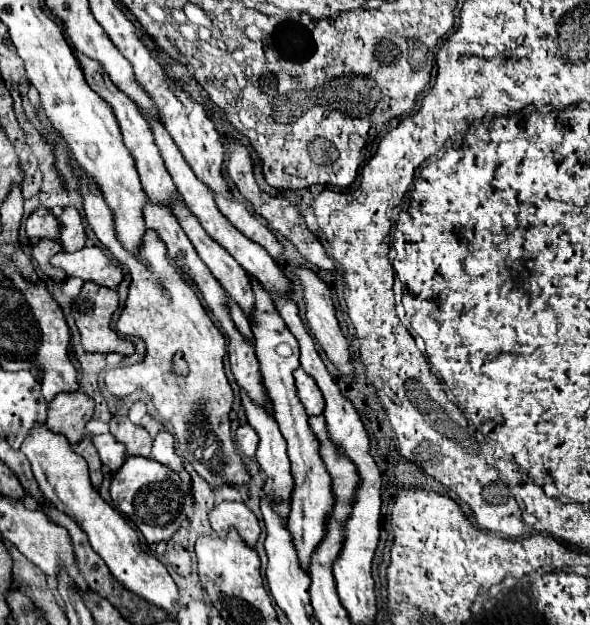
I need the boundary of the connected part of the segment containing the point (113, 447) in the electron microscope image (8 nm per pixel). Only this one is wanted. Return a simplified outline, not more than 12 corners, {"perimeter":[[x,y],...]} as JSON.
{"perimeter":[[111,433],[95,435],[93,443],[109,471],[117,471],[125,459],[125,445]]}

